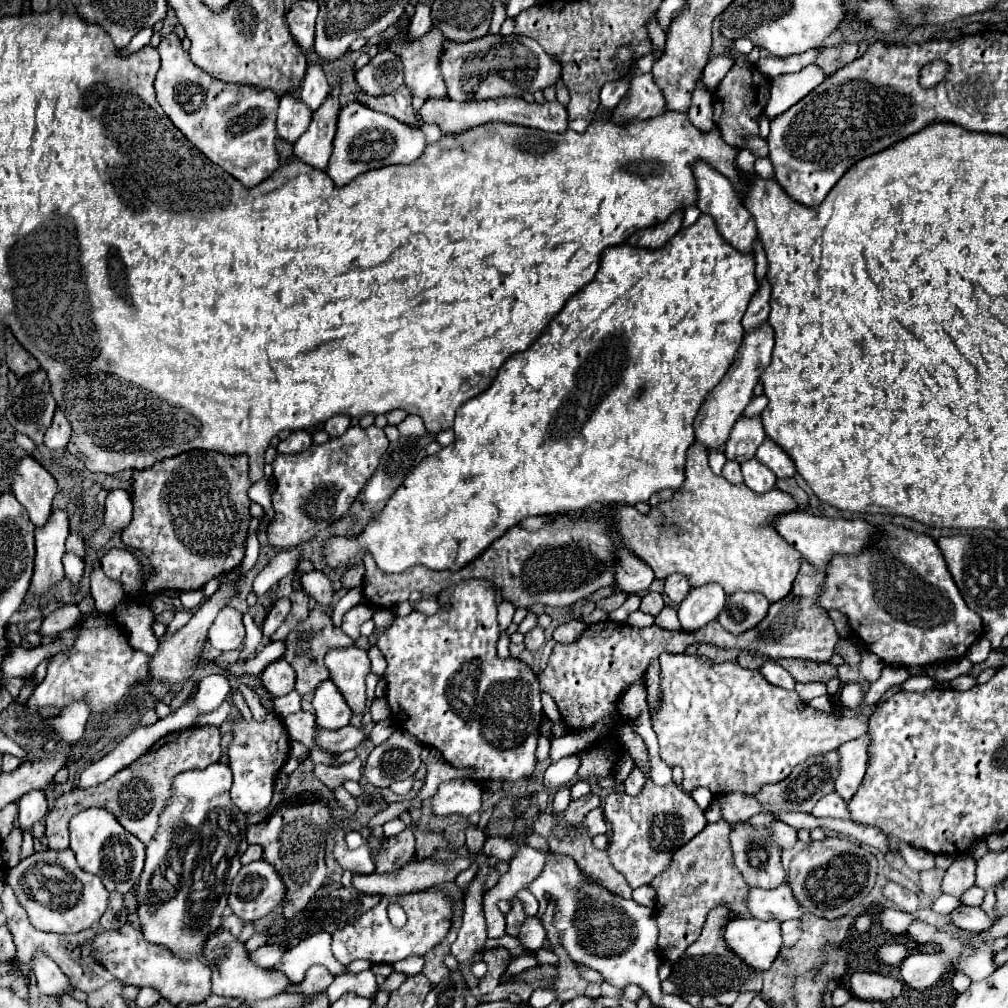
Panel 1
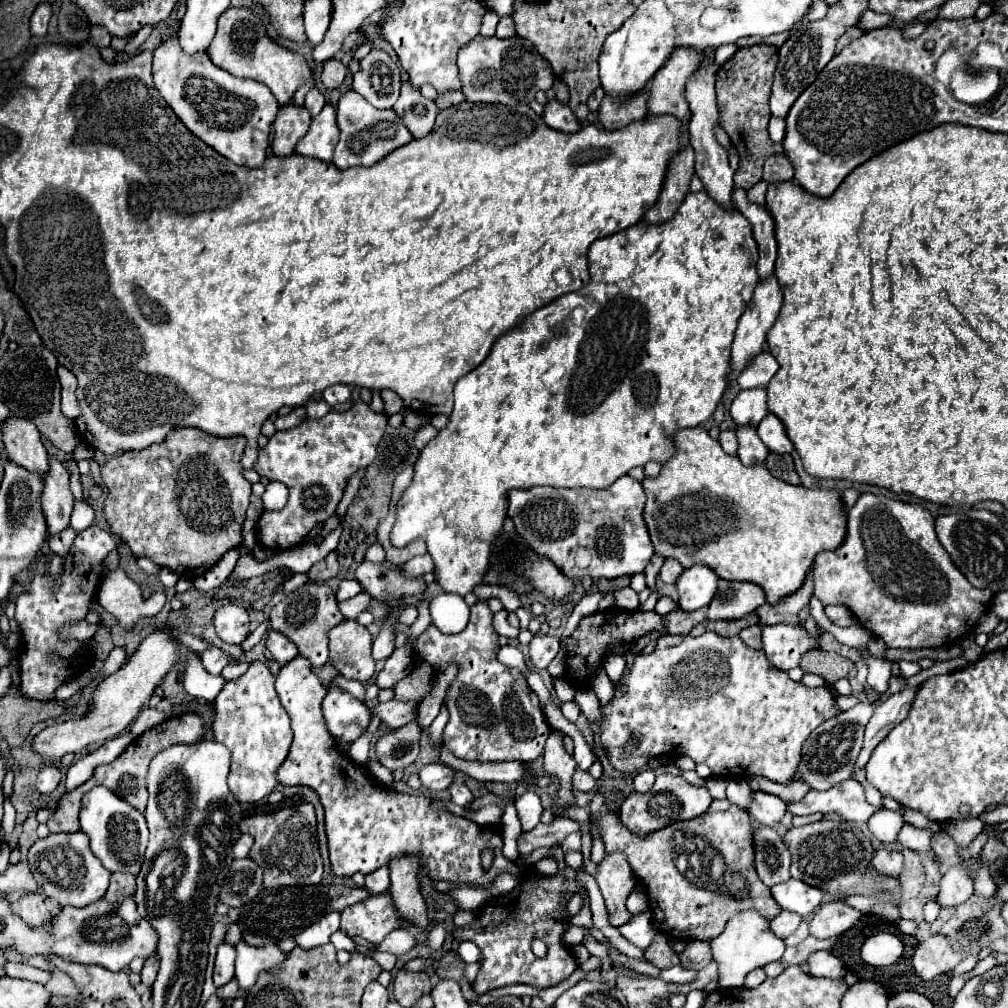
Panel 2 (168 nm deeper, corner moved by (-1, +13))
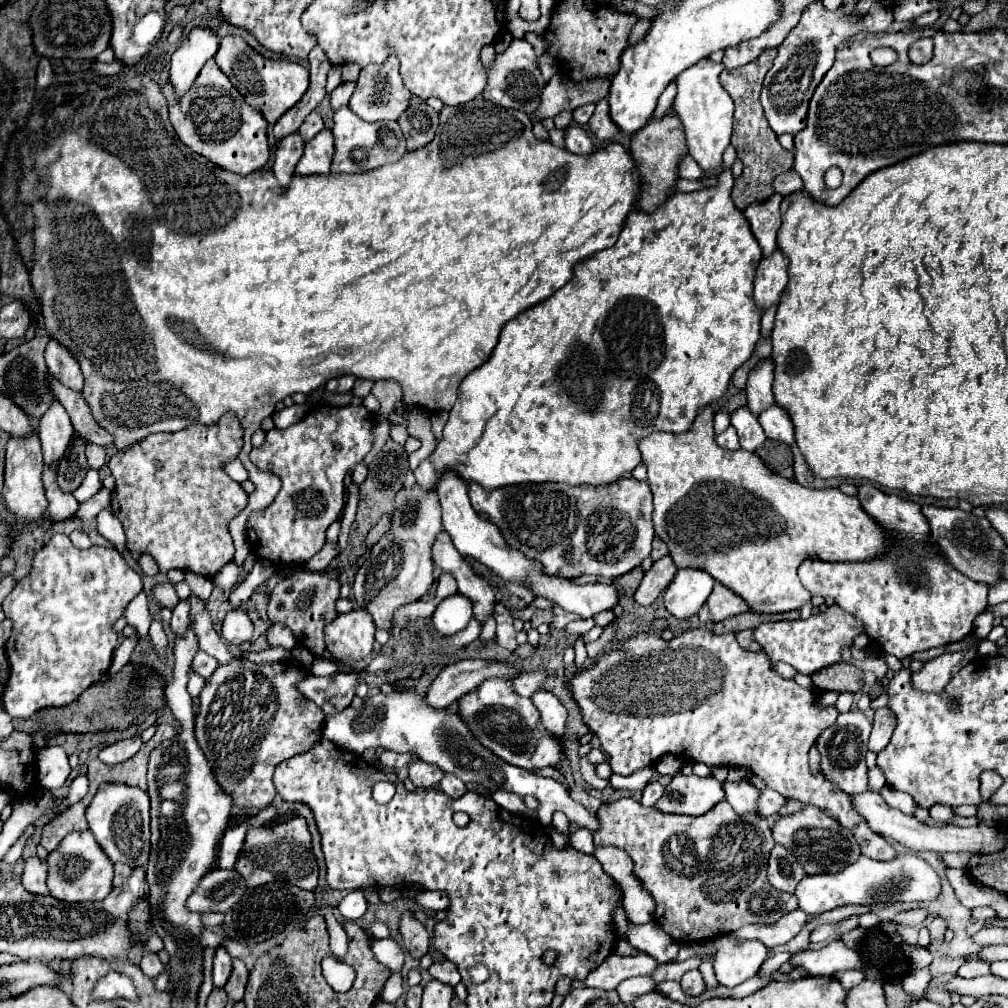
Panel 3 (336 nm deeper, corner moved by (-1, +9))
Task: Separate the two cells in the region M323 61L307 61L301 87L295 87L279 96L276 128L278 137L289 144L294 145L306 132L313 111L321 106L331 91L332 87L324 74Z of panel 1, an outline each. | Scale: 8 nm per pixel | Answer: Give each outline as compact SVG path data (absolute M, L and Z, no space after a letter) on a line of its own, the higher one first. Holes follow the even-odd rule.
M323 61L308 62L307 70L302 79L300 99L305 102L310 111L315 111L326 100L331 88L326 74L324 74Z
M295 87L279 96L276 121L278 137L292 145L306 132L313 114L300 99L300 90L301 87Z

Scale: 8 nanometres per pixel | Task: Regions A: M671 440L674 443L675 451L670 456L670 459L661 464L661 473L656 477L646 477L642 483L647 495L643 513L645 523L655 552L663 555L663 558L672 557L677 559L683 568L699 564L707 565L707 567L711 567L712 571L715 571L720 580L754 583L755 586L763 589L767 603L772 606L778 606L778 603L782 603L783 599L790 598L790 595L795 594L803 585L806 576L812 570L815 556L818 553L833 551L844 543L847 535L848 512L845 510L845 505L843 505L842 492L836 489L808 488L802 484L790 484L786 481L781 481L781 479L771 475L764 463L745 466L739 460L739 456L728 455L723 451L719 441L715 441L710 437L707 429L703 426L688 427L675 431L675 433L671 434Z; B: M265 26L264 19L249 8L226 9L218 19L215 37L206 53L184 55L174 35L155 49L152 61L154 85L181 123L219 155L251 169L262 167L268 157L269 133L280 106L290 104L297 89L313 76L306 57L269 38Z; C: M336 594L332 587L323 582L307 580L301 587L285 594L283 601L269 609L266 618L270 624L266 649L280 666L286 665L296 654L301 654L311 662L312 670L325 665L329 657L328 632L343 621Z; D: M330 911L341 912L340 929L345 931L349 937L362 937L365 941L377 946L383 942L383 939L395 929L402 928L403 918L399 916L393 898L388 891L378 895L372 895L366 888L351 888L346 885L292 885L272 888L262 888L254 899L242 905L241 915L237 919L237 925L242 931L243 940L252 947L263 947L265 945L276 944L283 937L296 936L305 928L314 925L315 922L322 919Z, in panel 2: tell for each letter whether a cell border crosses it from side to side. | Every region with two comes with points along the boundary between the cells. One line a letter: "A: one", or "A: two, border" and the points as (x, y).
A: one
B: two, border (206, 52), (206, 55), (214, 64), (235, 76), (251, 78), (262, 82), (280, 105)
C: two, border (271, 630), (274, 629), (282, 632), (295, 645), (299, 653)
D: two, border (370, 895), (350, 904), (342, 912)

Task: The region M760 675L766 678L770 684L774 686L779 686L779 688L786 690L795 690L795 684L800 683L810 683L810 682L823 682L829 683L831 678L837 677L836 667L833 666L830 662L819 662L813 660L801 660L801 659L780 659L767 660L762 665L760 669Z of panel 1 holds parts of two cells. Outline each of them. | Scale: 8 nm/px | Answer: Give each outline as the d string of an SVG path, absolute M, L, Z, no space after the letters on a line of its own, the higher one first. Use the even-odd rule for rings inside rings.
M767 660L767 662L762 665L762 669L760 669L760 675L764 676L766 681L774 686L779 686L779 688L786 690L795 690L795 684L797 682L795 682L792 675L775 660Z
M780 659L777 663L788 671L795 682L829 683L831 678L837 677L836 667L830 662L819 662L801 659Z

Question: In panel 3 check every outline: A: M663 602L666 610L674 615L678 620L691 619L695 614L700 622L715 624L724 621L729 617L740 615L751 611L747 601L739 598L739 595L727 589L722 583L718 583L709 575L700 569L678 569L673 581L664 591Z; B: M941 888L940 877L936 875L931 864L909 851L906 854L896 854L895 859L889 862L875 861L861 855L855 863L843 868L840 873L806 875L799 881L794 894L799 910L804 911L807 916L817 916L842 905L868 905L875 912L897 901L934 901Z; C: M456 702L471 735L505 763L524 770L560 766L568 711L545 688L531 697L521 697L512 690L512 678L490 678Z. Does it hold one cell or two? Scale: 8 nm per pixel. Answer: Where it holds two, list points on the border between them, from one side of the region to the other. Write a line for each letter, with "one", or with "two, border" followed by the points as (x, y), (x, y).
A: two, border (716, 582), (706, 601), (696, 614)
B: one
C: two, border (530, 697), (530, 700), (538, 710), (542, 726), (552, 736), (562, 739)

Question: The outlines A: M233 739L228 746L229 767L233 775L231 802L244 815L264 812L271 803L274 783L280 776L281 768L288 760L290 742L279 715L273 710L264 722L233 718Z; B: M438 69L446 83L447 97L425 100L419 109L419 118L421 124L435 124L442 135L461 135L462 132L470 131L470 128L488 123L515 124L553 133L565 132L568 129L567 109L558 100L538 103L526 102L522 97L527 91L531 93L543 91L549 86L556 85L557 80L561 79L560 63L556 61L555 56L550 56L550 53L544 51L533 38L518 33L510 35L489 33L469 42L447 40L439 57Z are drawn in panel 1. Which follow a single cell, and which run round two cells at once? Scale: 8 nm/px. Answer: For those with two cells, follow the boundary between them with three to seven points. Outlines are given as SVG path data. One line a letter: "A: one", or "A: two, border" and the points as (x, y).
A: one
B: two, border (447, 97), (458, 100), (487, 99), (505, 95), (521, 97)

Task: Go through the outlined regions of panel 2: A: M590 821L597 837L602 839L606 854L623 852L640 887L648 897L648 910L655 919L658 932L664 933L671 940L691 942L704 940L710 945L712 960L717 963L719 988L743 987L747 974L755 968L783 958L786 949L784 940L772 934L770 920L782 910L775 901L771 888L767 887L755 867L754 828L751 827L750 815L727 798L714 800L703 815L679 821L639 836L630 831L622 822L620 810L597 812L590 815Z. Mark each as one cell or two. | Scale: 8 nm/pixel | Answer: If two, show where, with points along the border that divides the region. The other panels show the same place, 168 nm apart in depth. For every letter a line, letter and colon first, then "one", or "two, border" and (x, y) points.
A: two, border (769, 920), (755, 910), (741, 910), (726, 923), (716, 936), (707, 941)

